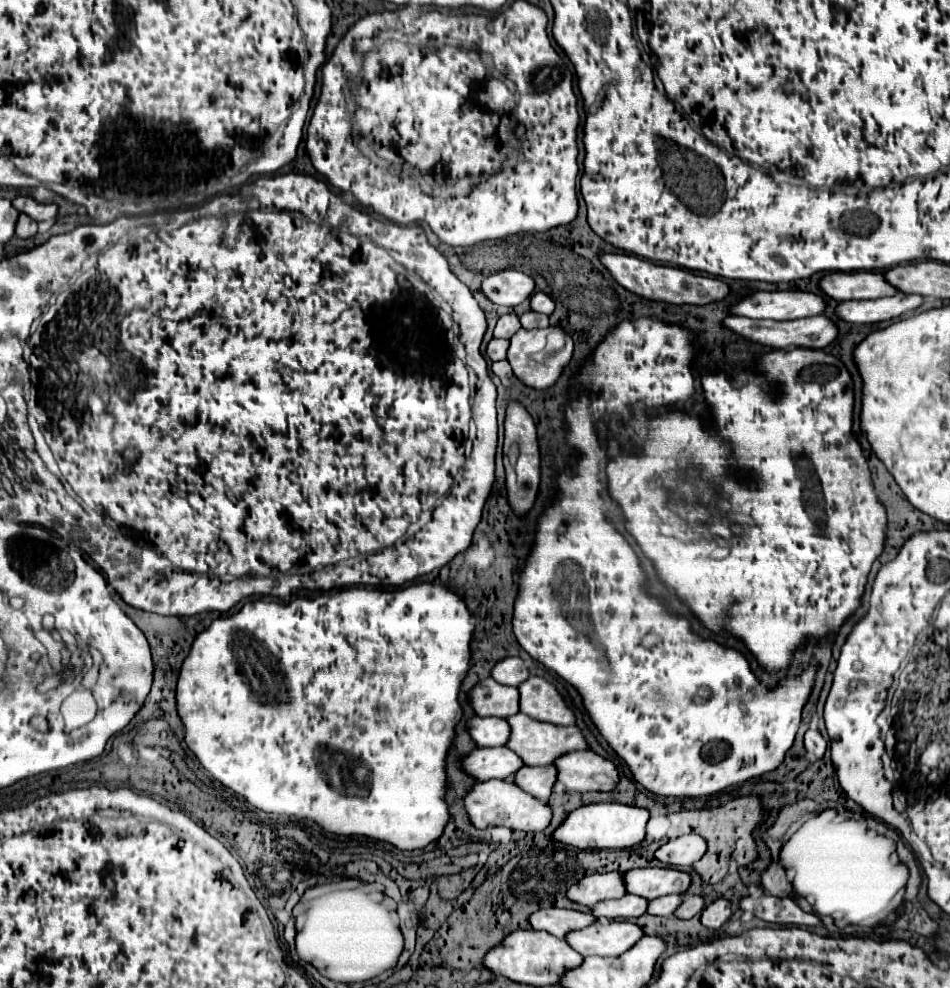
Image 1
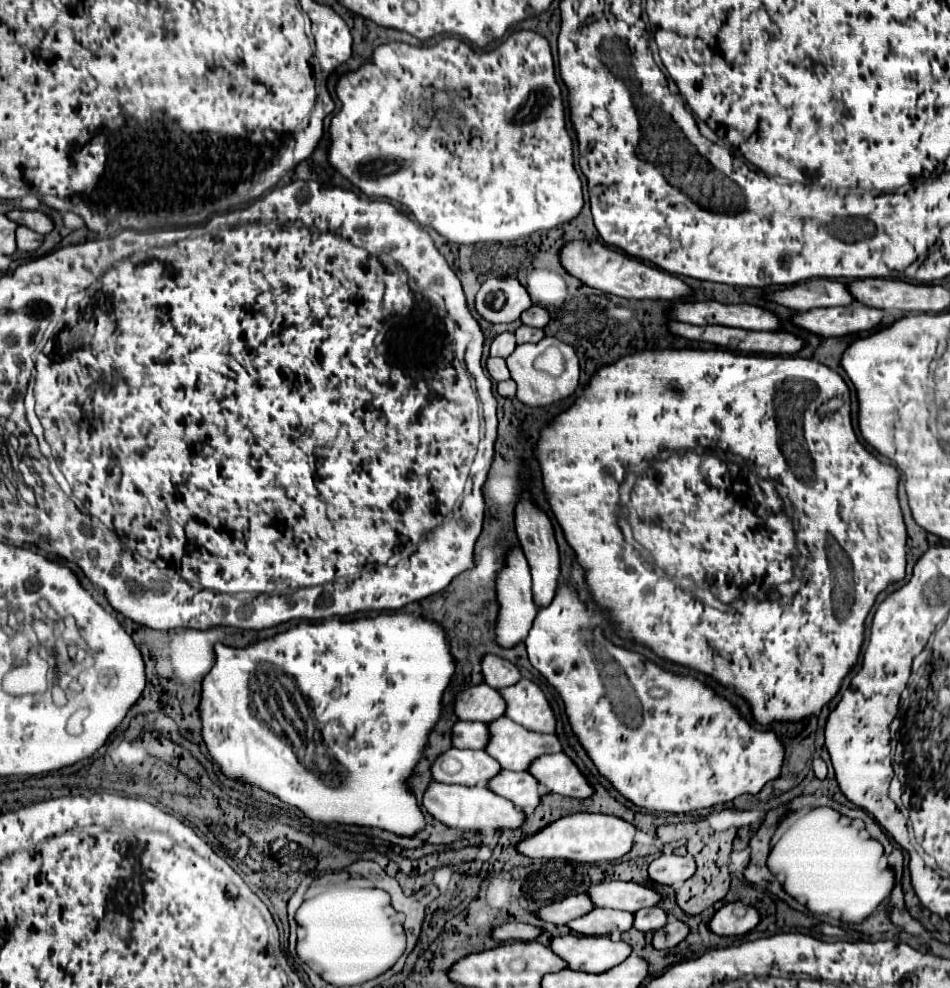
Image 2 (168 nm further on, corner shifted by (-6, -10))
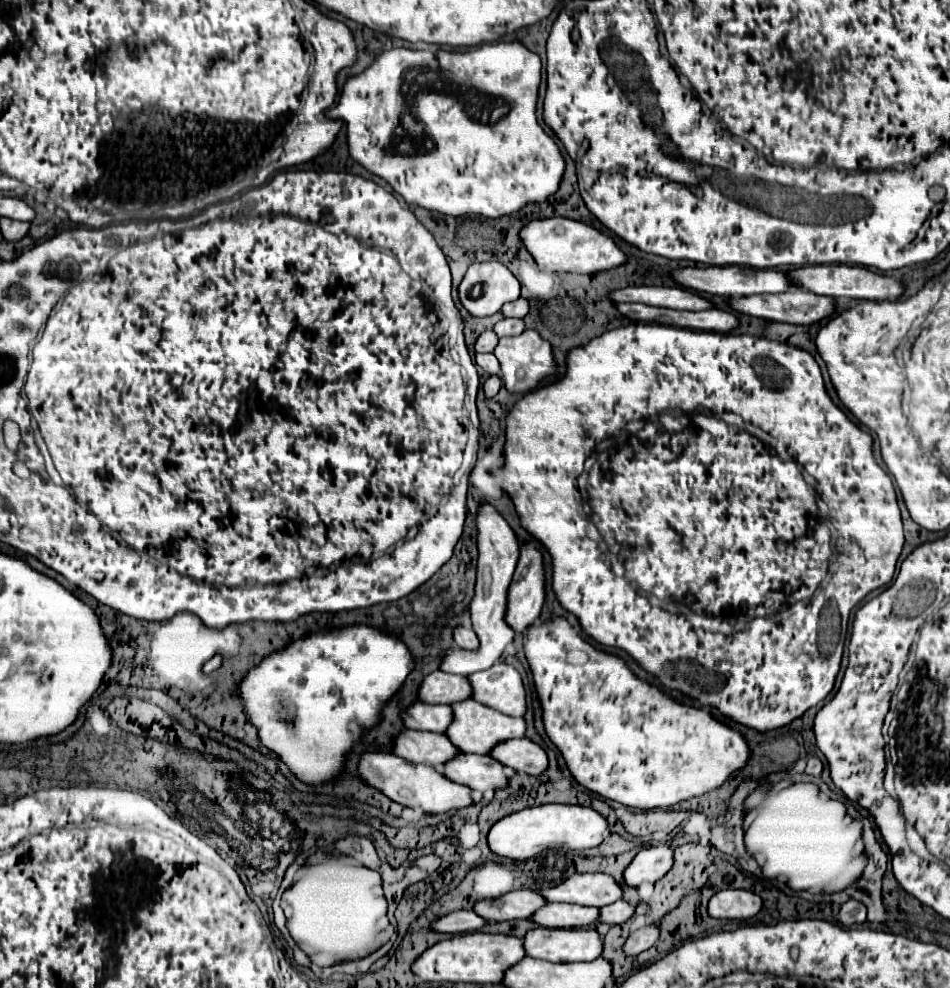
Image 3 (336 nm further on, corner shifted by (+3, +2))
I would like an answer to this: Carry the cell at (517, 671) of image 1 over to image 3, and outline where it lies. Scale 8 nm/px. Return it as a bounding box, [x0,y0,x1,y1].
[454,627,478,651]

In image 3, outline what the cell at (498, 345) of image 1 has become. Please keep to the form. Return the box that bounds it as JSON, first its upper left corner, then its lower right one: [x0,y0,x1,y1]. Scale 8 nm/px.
[476,353,500,375]

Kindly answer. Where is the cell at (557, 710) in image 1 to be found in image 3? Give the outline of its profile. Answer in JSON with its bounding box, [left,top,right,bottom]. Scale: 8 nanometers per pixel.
[468,663,526,717]

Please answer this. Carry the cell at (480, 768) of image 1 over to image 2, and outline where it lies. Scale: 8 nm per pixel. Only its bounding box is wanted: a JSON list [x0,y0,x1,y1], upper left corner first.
[431,749,499,785]

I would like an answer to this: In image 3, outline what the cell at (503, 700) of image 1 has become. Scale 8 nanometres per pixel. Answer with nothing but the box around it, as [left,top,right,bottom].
[420,671,472,705]

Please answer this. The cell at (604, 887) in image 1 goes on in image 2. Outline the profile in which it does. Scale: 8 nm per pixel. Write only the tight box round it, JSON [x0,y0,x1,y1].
[535,893,591,925]

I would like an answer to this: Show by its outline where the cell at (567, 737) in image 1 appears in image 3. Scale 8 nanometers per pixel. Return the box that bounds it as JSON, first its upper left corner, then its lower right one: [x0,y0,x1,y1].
[446,699,526,755]

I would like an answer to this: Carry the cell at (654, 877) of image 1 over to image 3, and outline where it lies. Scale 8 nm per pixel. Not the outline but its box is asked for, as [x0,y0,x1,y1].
[540,873,624,907]

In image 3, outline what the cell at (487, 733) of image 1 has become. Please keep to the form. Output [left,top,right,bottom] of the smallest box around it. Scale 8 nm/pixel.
[402,701,454,733]

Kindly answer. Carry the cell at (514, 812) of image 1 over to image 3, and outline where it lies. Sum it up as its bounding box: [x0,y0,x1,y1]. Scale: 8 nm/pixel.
[358,753,472,813]

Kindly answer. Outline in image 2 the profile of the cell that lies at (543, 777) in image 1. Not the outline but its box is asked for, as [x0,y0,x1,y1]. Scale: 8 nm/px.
[487,771,541,809]

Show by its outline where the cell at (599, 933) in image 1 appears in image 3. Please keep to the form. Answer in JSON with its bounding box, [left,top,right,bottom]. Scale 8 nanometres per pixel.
[524,929,602,963]

